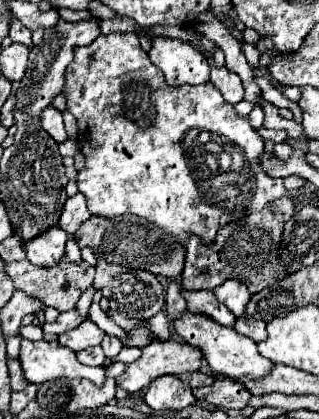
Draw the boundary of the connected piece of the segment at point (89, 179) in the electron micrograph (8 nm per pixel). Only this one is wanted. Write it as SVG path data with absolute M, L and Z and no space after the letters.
M112 32L112 34L106 34L106 36L100 34L92 44L76 46L74 48L74 60L66 68L64 94L68 98L68 110L74 114L76 122L78 122L80 150L84 146L82 154L86 158L86 166L78 172L76 184L78 184L78 190L86 196L88 212L94 214L94 216L110 218L110 216L116 216L116 212L126 212L126 214L134 214L134 216L146 218L148 222L156 224L158 228L170 232L176 242L186 244L190 240L190 236L198 236L202 240L202 244L212 244L216 234L218 234L218 230L222 226L226 226L230 222L236 222L236 220L242 220L250 212L262 212L264 206L268 206L274 200L278 200L278 198L288 194L288 190L282 186L280 178L270 178L262 170L260 156L264 154L264 140L250 126L248 118L238 116L234 106L228 104L222 98L222 94L218 92L218 88L212 82L198 84L198 86L166 86L166 80L162 78L162 72L150 62L148 54L140 48L140 38L138 38L136 32Z

